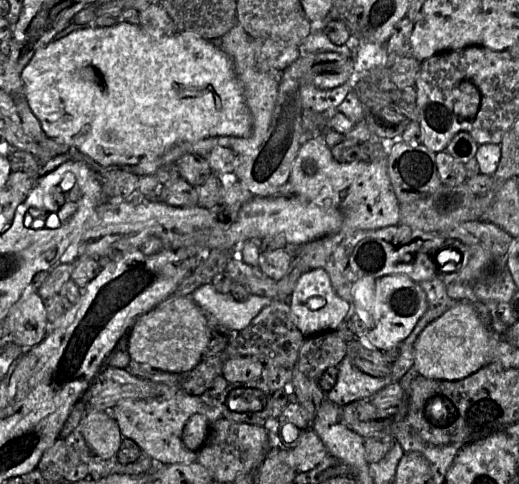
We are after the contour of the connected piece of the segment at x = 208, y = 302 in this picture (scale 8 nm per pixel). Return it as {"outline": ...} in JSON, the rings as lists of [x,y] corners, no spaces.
{"outline":[[[211,282],[201,285],[190,296],[202,308],[206,315],[215,317],[221,324],[235,331],[245,329],[272,299],[251,294],[245,301],[237,301],[230,293],[223,294],[218,292]]]}

